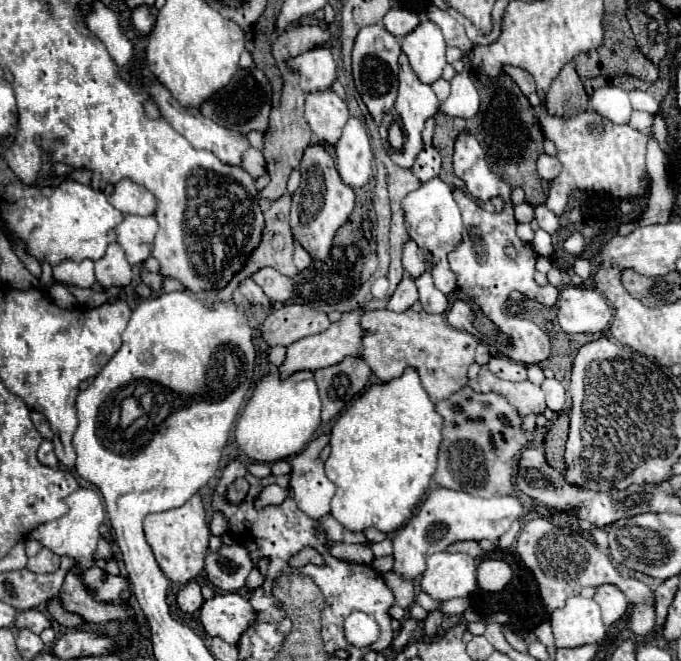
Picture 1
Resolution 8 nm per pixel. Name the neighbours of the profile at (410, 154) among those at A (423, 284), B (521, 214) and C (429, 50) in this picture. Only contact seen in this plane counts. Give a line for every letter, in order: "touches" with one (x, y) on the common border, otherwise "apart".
A: apart
B: apart
C: touches (414, 70)

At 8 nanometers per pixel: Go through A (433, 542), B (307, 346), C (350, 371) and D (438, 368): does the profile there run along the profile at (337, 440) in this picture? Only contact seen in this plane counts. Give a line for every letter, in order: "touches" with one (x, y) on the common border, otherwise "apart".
A: touches (414, 512)
B: apart
C: touches (351, 401)
D: touches (420, 379)

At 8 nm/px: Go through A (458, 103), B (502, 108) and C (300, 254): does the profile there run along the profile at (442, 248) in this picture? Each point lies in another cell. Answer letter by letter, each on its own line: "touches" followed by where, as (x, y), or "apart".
A: apart
B: touches (445, 182)
C: apart

